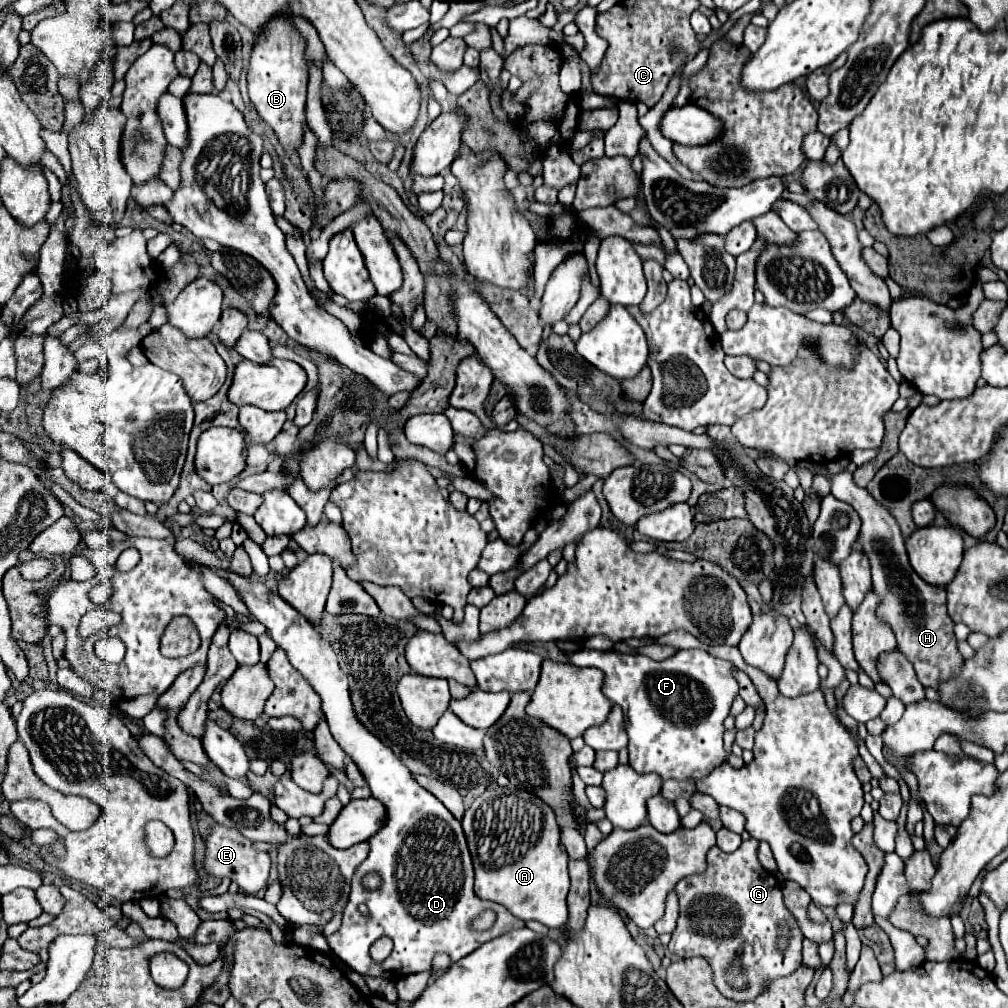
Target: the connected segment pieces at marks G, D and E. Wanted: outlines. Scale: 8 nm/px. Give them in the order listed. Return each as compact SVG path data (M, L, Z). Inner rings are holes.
M754 838L744 840L740 844L740 848L730 852L730 854L710 848L708 850L708 872L698 874L698 876L688 876L688 878L684 878L684 880L680 880L676 884L676 894L678 894L678 900L680 900L680 916L678 916L678 926L672 932L672 940L668 944L668 950L674 956L680 956L680 958L690 958L690 956L706 958L712 972L716 972L714 974L714 984L718 986L722 996L726 996L730 1000L736 1000L736 1002L754 1000L756 996L760 996L764 992L768 980L790 976L792 972L796 972L800 968L800 962L802 962L804 934L802 934L796 918L792 916L792 912L784 906L782 890L780 890L778 880L774 878L774 874L770 874L768 870L762 868L762 864L758 860L758 852L756 852L758 844L760 842L754 840ZM724 900L730 906L734 906L736 912L714 912L714 902L726 904ZM778 920L786 920L790 924L790 928L792 928L792 938L790 938L790 946L788 946L786 952L776 950L776 934L778 934L776 924L778 924ZM738 950L742 950L742 953L736 958ZM734 960L738 960L742 968L745 980L748 982L748 990L732 990L728 986L728 982L726 982L726 972L724 970L727 970L728 965Z
M232 570L216 572L234 586L250 614L266 626L274 642L286 650L290 664L302 672L310 686L320 694L322 710L334 740L364 774L372 798L386 806L386 822L368 840L370 854L352 876L352 890L342 916L342 926L338 932L326 936L332 954L360 974L384 976L396 982L402 976L432 970L432 958L440 948L452 948L452 960L458 962L484 942L510 930L524 928L524 922L506 912L504 906L474 894L474 866L460 822L454 820L446 806L412 778L398 756L394 756L394 752L358 720L348 690L348 676L340 670L334 648L318 634L316 626L282 600L282 596L274 594L262 580L252 580ZM368 872L378 872L384 878L380 890L366 890L362 886L362 878ZM360 904L368 906L366 916L358 912ZM486 908L492 908L498 914L496 924L486 932L472 932L470 922ZM382 936L392 938L394 950L382 964L376 964L370 958L370 946Z
M216 822L208 828L206 838L206 856L204 866L208 874L214 874L216 878L230 876L232 882L238 882L240 890L246 894L256 894L260 888L268 886L268 874L270 874L270 856L268 852L258 852L252 848L252 840L246 840L242 834L232 832L230 828L224 828Z

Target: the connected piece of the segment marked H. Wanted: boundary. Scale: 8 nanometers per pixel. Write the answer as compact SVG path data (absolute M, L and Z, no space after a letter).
M840 472L832 476L832 492L836 500L848 502L862 518L862 530L858 542L872 564L872 586L878 596L882 596L882 608L878 616L886 620L896 634L898 650L908 656L914 664L916 676L924 686L938 688L938 682L956 676L962 666L962 654L956 648L954 624L946 612L946 592L940 586L924 582L910 566L908 554L904 548L904 536L894 524L894 518L882 504L878 504L866 488L860 488L852 480L852 472Z

